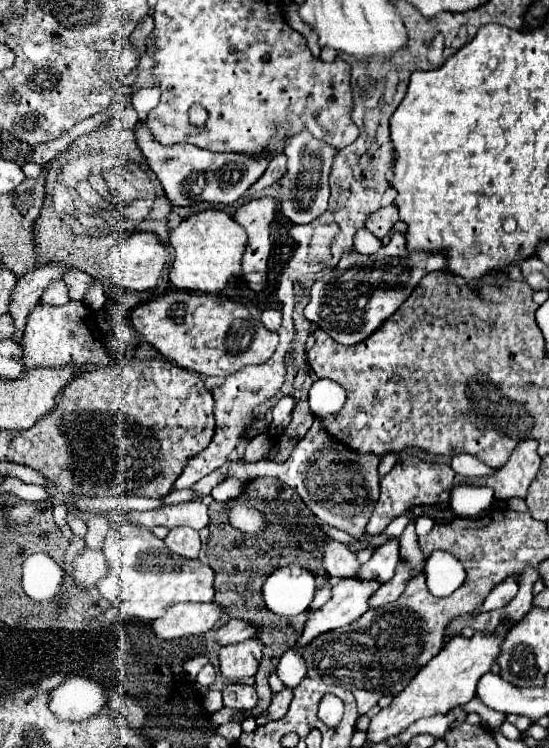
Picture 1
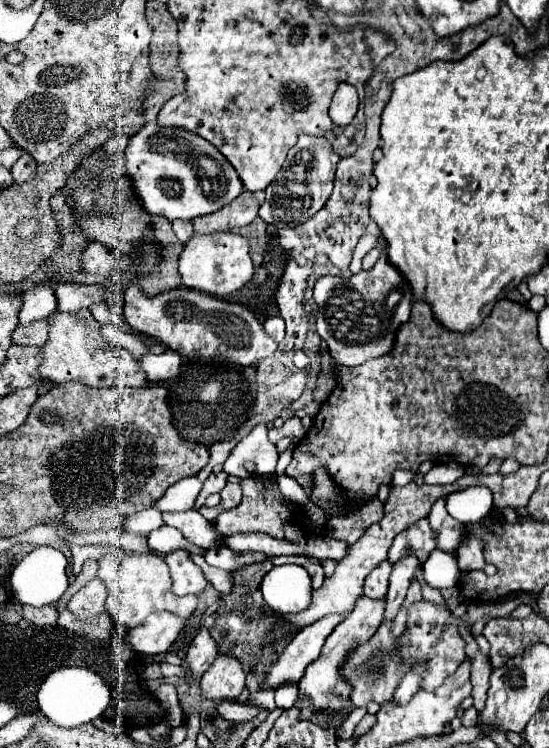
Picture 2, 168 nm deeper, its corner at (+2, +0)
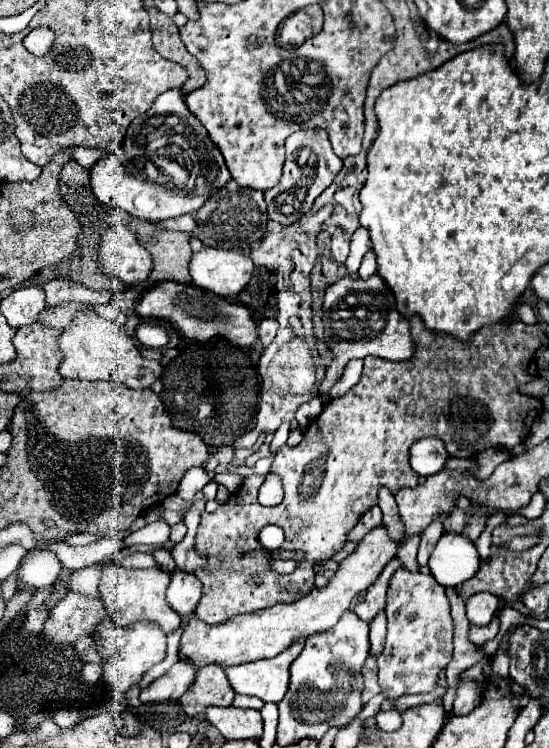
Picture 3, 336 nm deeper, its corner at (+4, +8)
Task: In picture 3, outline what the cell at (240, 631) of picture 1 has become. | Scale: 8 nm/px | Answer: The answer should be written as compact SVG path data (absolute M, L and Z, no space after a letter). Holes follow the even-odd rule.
M178 661L170 667L166 675L156 679L150 687L140 691L142 703L164 703L164 701L176 701L182 697L182 693L192 685L196 677L196 669L186 661Z

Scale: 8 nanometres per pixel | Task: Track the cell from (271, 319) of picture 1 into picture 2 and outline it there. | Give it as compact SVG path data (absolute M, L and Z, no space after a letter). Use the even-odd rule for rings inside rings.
M268 317L266 323L264 323L264 331L276 341L280 343L284 339L284 319L282 317Z

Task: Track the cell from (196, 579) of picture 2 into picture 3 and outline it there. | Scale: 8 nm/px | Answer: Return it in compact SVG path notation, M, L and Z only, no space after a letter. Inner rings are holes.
M172 573L172 581L170 587L166 591L166 599L168 605L180 615L192 615L198 601L202 597L202 583L192 577L192 573Z

